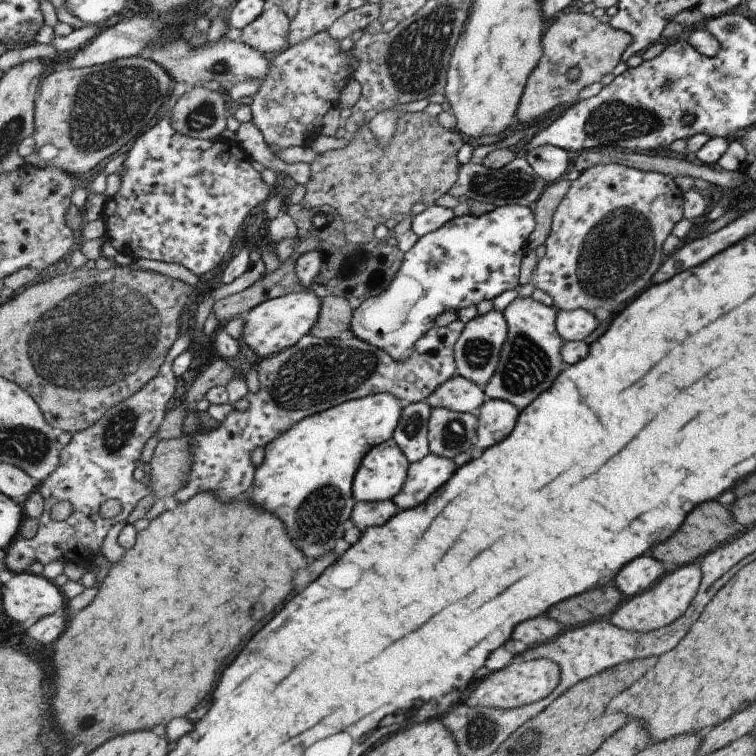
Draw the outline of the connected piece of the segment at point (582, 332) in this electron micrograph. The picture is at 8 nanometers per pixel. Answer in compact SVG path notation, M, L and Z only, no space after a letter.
M559 310L556 318L556 330L563 341L585 340L598 326L598 321L586 310Z

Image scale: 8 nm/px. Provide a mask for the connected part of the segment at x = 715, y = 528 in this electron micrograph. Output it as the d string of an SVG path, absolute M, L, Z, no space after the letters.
M711 500L709 504L703 502L699 508L695 508L691 514L685 516L683 524L677 528L677 532L673 536L655 544L655 550L651 548L651 556L663 564L673 564L677 567L697 562L707 552L715 550L720 544L729 541L738 534L733 527L734 523L731 512L727 512L719 502L715 502L715 500Z

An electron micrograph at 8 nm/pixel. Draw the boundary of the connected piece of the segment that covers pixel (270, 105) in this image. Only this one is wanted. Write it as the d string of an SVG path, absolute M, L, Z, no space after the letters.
M329 31L316 34L312 39L273 55L270 71L261 88L253 95L250 110L252 121L261 129L269 146L289 148L290 146L309 146L321 136L323 116L339 104L343 88L360 67L360 58L349 51L341 50L341 42Z

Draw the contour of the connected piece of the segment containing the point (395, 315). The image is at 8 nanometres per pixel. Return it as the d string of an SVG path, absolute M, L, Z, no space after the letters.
M507 205L496 207L480 217L465 215L455 217L443 228L422 236L406 253L403 266L394 278L391 286L380 295L365 300L354 312L349 335L359 337L370 345L382 348L396 361L408 361L414 352L418 340L430 329L433 322L445 310L461 310L471 304L479 304L489 298L497 298L501 292L519 286L521 278L521 260L527 251L527 239L535 230L536 214L532 207Z

